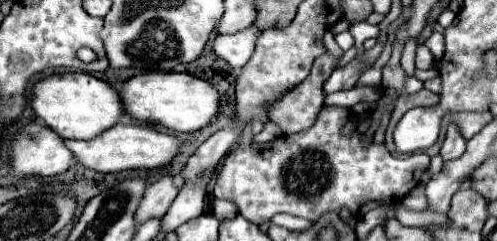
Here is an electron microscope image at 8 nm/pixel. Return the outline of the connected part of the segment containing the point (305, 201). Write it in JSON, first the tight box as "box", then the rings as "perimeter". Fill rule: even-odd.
{"box":[214,105,430,225],"perimeter":[[[324,105],[324,109],[318,113],[316,123],[302,133],[294,133],[288,137],[282,135],[272,143],[250,143],[246,147],[234,147],[226,155],[222,171],[216,175],[214,197],[232,201],[248,221],[260,225],[264,221],[270,221],[270,217],[278,213],[318,221],[324,213],[340,213],[340,209],[344,207],[350,211],[350,217],[356,217],[368,213],[374,207],[380,207],[382,203],[398,201],[408,195],[418,185],[420,175],[428,169],[430,157],[426,153],[410,153],[396,157],[384,147],[384,143],[374,143],[374,139],[370,139],[368,143],[362,141],[362,135],[358,131],[342,135],[344,125],[350,121],[352,117],[348,107]]]}

